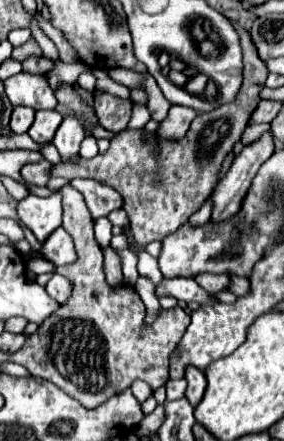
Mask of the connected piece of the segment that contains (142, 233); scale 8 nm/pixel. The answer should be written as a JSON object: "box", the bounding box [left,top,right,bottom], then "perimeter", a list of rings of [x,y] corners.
{"box":[51,25,267,247],"perimeter":[[[239,25],[237,33],[241,37],[241,47],[243,47],[243,85],[235,97],[233,103],[221,105],[219,109],[213,109],[209,113],[201,113],[193,119],[187,137],[181,139],[161,139],[157,133],[147,135],[143,129],[125,129],[123,133],[117,133],[111,139],[111,147],[105,153],[99,153],[93,159],[79,159],[77,163],[59,163],[53,165],[51,169],[51,177],[63,177],[67,181],[75,179],[75,177],[89,177],[95,181],[101,181],[113,189],[119,191],[119,195],[123,197],[123,209],[129,217],[131,229],[133,229],[133,239],[139,247],[145,247],[151,241],[163,241],[169,233],[177,231],[181,225],[187,223],[187,219],[209,199],[211,191],[215,189],[217,181],[219,181],[219,171],[221,165],[225,161],[225,157],[233,151],[233,145],[241,139],[243,129],[247,127],[247,117],[251,117],[251,113],[255,111],[255,107],[259,105],[259,91],[263,89],[263,81],[267,79],[267,65],[263,65],[259,61],[259,55],[255,53],[255,45],[251,45],[251,37],[247,31],[243,31]]]}

